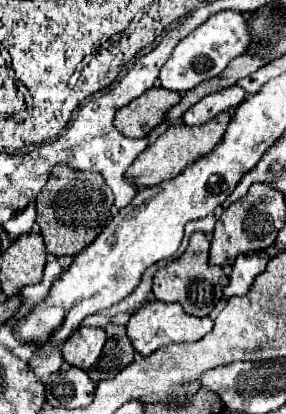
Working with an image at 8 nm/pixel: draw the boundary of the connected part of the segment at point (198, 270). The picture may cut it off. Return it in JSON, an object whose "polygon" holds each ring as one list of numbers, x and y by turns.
{"polygon":[[203,232,191,234,191,240,189,240,189,246,187,246,185,254,155,272,155,276,153,276,155,298,163,300,163,302,179,302,187,314,209,316,209,312,219,302,219,296,223,294,223,288,227,286,229,278,223,274,221,268,209,266,207,258,209,258,207,236]]}

